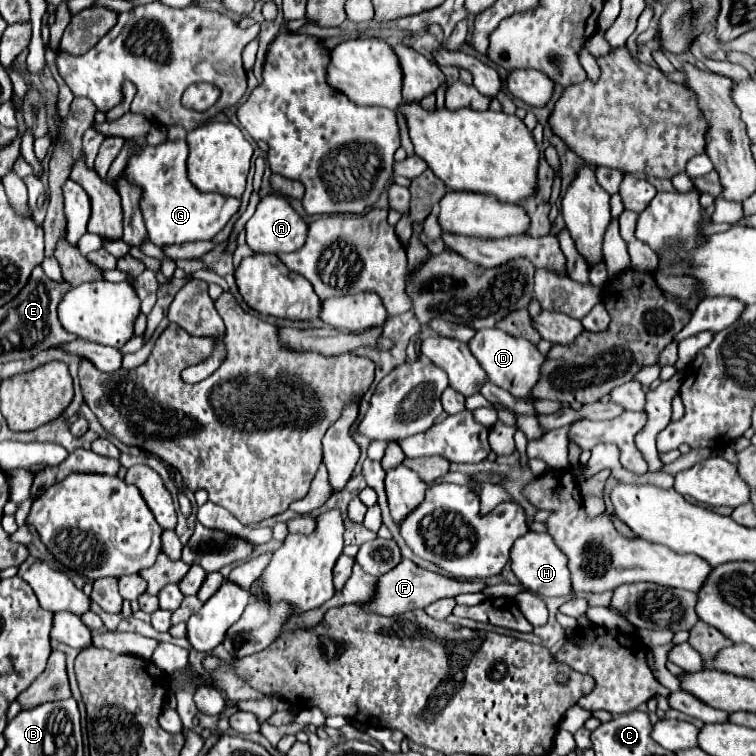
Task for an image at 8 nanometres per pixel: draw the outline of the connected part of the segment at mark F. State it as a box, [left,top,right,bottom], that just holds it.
[360,559,486,617]

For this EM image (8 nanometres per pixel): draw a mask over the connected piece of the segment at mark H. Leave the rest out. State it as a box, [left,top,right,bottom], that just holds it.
[512,531,574,597]

